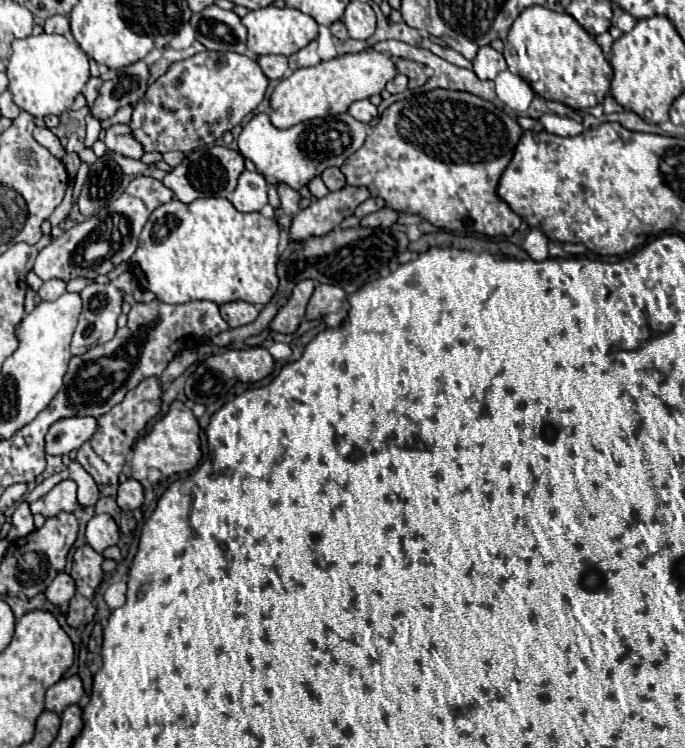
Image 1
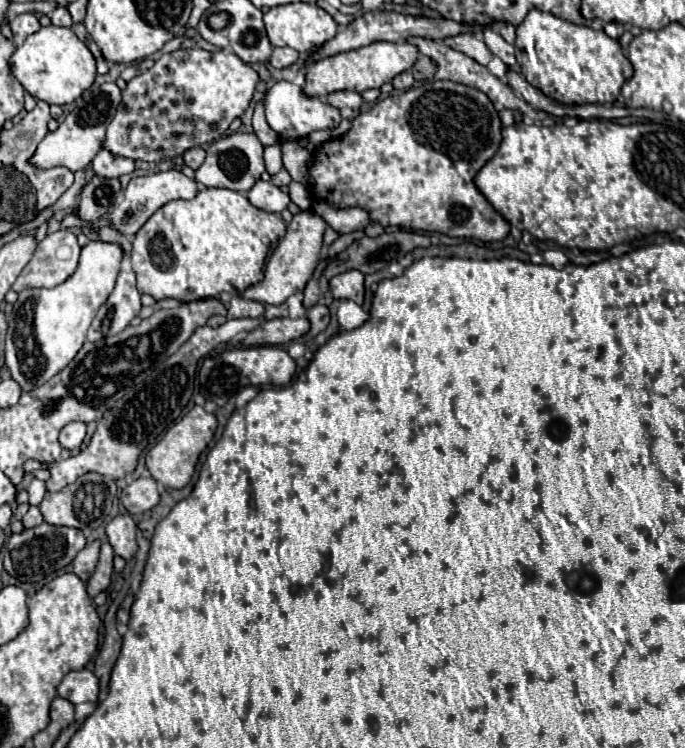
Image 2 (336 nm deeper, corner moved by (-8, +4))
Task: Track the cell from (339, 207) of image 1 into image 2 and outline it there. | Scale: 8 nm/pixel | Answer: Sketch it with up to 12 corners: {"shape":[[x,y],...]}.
{"shape":[[301,211],[239,295],[281,305],[311,279],[327,223]]}

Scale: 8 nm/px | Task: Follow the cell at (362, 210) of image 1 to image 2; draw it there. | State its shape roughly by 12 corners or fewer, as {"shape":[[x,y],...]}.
{"shape":[[313,203],[313,211],[339,235],[363,231],[367,211]]}

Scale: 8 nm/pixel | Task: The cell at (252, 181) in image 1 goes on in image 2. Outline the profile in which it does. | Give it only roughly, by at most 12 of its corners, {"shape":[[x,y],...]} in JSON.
{"shape":[[259,179],[247,199],[267,211],[281,213],[289,195]]}

